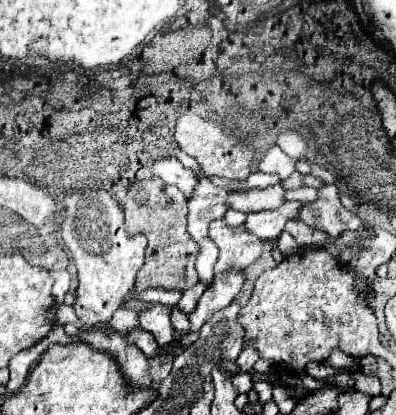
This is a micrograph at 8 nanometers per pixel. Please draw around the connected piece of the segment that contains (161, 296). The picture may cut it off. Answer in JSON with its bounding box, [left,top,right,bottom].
[130,288,182,306]

